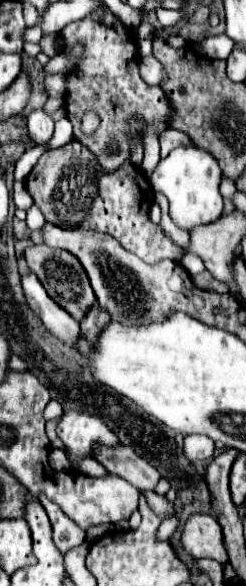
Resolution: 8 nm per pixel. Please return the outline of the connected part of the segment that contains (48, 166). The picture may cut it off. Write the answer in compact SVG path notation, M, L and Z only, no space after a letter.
M71 140L57 150L45 152L25 178L25 186L45 220L55 226L107 232L117 238L125 250L135 252L135 256L147 264L155 264L163 258L179 262L183 256L183 250L165 236L161 226L151 222L149 208L153 188L131 160L123 162L115 172L105 174L105 170L97 166L97 156L81 142Z

